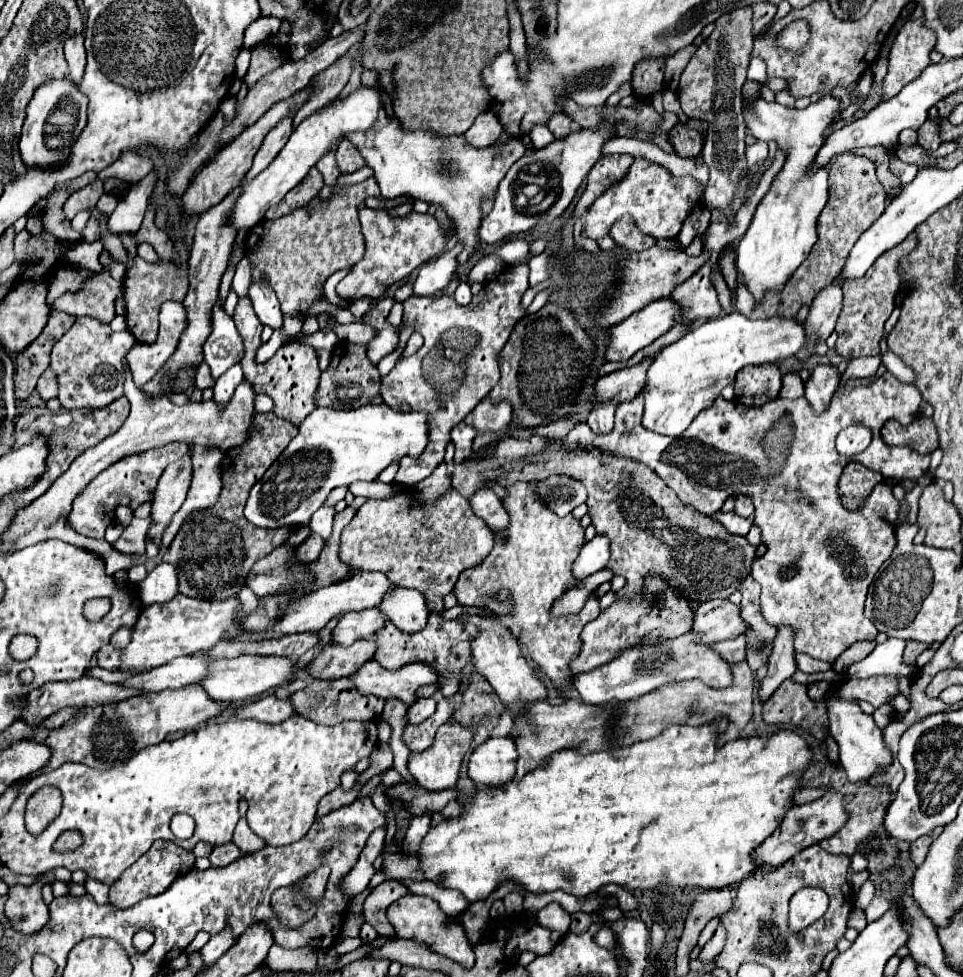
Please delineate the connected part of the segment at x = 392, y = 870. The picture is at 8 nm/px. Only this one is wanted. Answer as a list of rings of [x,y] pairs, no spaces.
[[[386,852],[382,855],[384,868],[372,877],[369,883],[371,889],[378,886],[387,879],[411,879],[413,881],[423,881],[424,876],[419,868],[418,859],[415,855],[398,855],[398,853]]]

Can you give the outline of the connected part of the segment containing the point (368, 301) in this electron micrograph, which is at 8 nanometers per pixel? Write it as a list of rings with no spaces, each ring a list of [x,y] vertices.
[[[360,298],[360,300],[352,300],[350,302],[350,312],[360,320],[364,314],[368,314],[368,310],[372,308],[372,298]]]

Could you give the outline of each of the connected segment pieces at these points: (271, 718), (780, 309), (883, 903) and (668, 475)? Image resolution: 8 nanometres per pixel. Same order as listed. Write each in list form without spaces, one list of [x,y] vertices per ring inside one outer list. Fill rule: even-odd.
[[[266,696],[266,698],[260,698],[260,700],[240,708],[236,714],[238,714],[238,718],[256,718],[260,722],[278,724],[278,722],[284,722],[286,718],[294,716],[296,710],[294,710],[290,700],[280,700],[276,696]]]
[[[840,154],[832,166],[830,166],[830,194],[824,210],[818,216],[816,232],[818,240],[812,246],[812,252],[808,258],[798,266],[798,270],[788,278],[784,288],[780,292],[768,290],[760,302],[754,300],[748,286],[744,282],[738,282],[736,288],[736,310],[748,318],[768,318],[768,314],[784,314],[784,316],[796,316],[800,306],[810,304],[812,298],[830,282],[834,280],[842,266],[848,260],[848,254],[860,234],[868,230],[884,212],[886,208],[886,194],[876,178],[874,164],[866,158],[852,156],[852,154]]]
[[[876,894],[876,896],[872,898],[872,902],[870,902],[870,906],[866,908],[866,918],[868,918],[868,922],[876,920],[878,916],[882,916],[884,910],[888,910],[888,906],[890,906],[890,902],[886,900],[886,896]]]
[[[884,372],[884,376],[874,378],[870,384],[860,384],[860,386],[854,386],[854,388],[850,388],[846,382],[840,384],[840,386],[836,388],[832,400],[830,400],[830,406],[828,406],[824,412],[820,412],[820,414],[814,412],[814,408],[808,404],[806,398],[796,398],[796,400],[776,398],[776,400],[768,402],[768,404],[772,404],[772,406],[766,408],[766,414],[768,414],[766,420],[776,422],[778,416],[780,416],[782,412],[788,410],[788,412],[792,414],[792,418],[794,418],[794,424],[796,424],[796,440],[794,440],[794,444],[792,444],[792,448],[790,448],[790,456],[788,456],[788,460],[786,460],[784,470],[782,470],[780,474],[776,474],[776,476],[770,476],[770,474],[766,472],[766,470],[768,470],[768,464],[766,464],[766,456],[764,456],[764,452],[762,452],[762,448],[760,448],[760,438],[762,438],[762,436],[760,436],[760,418],[764,416],[764,406],[760,406],[762,410],[760,410],[760,408],[748,408],[748,406],[740,406],[740,402],[736,402],[736,400],[724,400],[722,396],[718,396],[718,398],[714,400],[714,404],[712,404],[708,410],[702,410],[702,412],[692,420],[692,426],[688,426],[680,436],[676,436],[676,438],[666,438],[666,436],[660,436],[660,434],[652,432],[652,430],[646,430],[646,428],[642,426],[644,392],[640,392],[636,398],[632,398],[632,400],[628,400],[628,402],[618,402],[618,404],[616,404],[616,422],[614,422],[612,432],[608,432],[608,434],[594,434],[594,432],[590,430],[590,426],[582,422],[582,424],[576,424],[576,428],[564,438],[564,444],[566,444],[568,448],[572,448],[572,450],[578,448],[578,446],[596,446],[596,448],[608,450],[608,452],[612,452],[612,454],[624,454],[624,456],[628,456],[628,458],[636,458],[638,462],[644,462],[646,466],[650,466],[650,468],[666,482],[666,486],[674,490],[674,494],[676,494],[684,504],[694,506],[698,512],[708,514],[708,516],[716,514],[728,496],[736,496],[736,494],[748,494],[748,496],[752,496],[754,506],[756,506],[756,524],[760,526],[760,530],[762,530],[762,542],[766,544],[766,552],[752,564],[752,578],[754,578],[756,582],[760,582],[760,586],[762,586],[762,594],[760,594],[760,612],[762,612],[762,616],[764,616],[764,620],[766,620],[768,624],[772,624],[772,626],[790,624],[790,626],[796,630],[794,648],[796,648],[798,652],[810,654],[812,658],[818,658],[818,660],[834,662],[834,660],[836,660],[844,650],[848,650],[852,644],[862,642],[862,640],[874,640],[876,634],[878,634],[876,626],[872,626],[872,622],[870,622],[868,618],[864,618],[862,610],[864,610],[864,600],[866,600],[866,592],[868,592],[868,586],[870,586],[872,578],[876,576],[878,568],[888,560],[888,556],[890,556],[892,550],[894,550],[894,544],[896,544],[896,540],[894,540],[894,530],[896,530],[896,522],[898,522],[898,500],[892,496],[892,486],[890,486],[890,484],[876,484],[876,488],[872,490],[872,494],[870,494],[868,498],[864,498],[864,502],[862,502],[860,508],[856,508],[856,510],[846,510],[844,504],[842,504],[842,500],[840,500],[840,496],[838,496],[838,480],[840,480],[842,470],[844,470],[844,466],[848,464],[848,460],[866,464],[868,470],[880,472],[884,478],[920,478],[922,474],[926,474],[928,468],[930,468],[930,456],[928,456],[928,454],[918,454],[916,450],[908,450],[908,448],[904,448],[904,446],[886,446],[886,444],[882,442],[882,436],[880,436],[880,430],[882,430],[884,422],[890,420],[890,418],[898,420],[900,424],[912,422],[912,418],[918,416],[920,402],[922,402],[922,396],[920,396],[918,388],[916,388],[914,384],[904,384],[904,382],[900,382],[900,380],[898,380],[894,374],[890,374],[890,372]],[[854,422],[862,422],[862,424],[866,424],[866,426],[872,428],[872,442],[870,442],[868,450],[864,450],[864,452],[860,452],[860,454],[848,458],[848,456],[842,456],[842,454],[836,452],[834,440],[836,440],[836,436],[838,436],[838,432],[840,432],[842,428],[846,428],[846,426],[850,426],[850,424],[854,424]],[[790,568],[796,570],[796,576],[792,576],[790,580],[786,580],[786,578],[782,576],[782,570],[790,570]],[[764,612],[810,612],[810,614],[764,614]]]

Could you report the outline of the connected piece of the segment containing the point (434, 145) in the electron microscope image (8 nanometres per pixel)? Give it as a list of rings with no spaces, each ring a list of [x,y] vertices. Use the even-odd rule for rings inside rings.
[[[380,110],[380,118],[376,120],[376,126],[372,126],[372,130],[350,134],[348,140],[352,140],[360,148],[366,164],[374,170],[384,198],[406,194],[446,208],[448,216],[454,220],[456,234],[464,244],[464,250],[457,257],[460,264],[464,264],[468,256],[478,248],[476,232],[482,218],[478,206],[480,198],[494,196],[498,182],[526,152],[526,146],[522,142],[506,142],[496,148],[478,150],[466,146],[462,136],[438,138],[432,132],[406,132],[398,126],[396,116],[388,118],[384,110]]]

